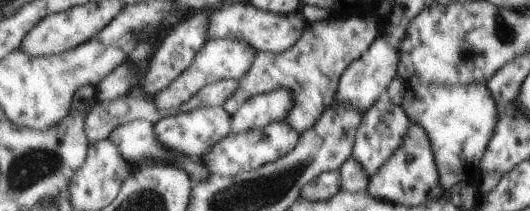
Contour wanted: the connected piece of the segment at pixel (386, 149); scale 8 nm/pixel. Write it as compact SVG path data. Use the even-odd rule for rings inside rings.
M382 94L380 100L363 114L363 123L357 132L355 152L352 158L356 159L372 178L402 146L411 123L412 120L403 109L403 105L393 104L389 97Z

